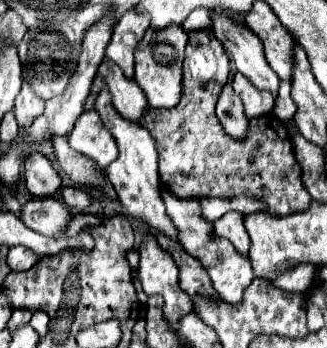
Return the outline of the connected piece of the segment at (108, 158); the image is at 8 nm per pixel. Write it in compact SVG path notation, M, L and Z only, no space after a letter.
M95 110L83 112L79 116L73 130L67 134L67 142L73 150L85 154L101 168L107 168L119 154L111 132L103 126Z

